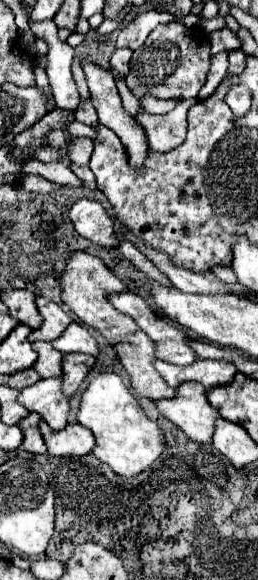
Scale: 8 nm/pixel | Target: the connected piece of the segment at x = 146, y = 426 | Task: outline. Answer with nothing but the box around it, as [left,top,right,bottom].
[78,374,164,478]

